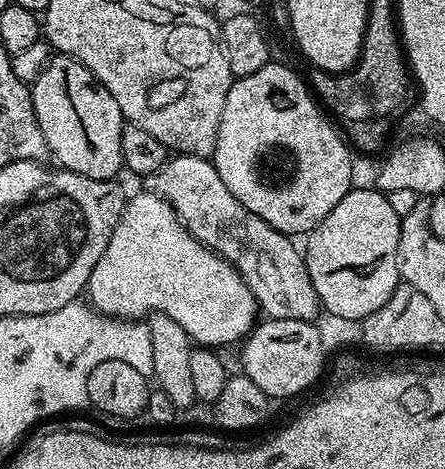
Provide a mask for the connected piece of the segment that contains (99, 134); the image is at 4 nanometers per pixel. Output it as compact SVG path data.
M54 56L42 68L38 80L30 83L34 116L38 120L38 128L42 128L42 136L46 136L48 153L57 158L63 169L74 172L78 176L90 176L90 180L107 182L117 177L116 173L124 170L122 160L122 132L126 119L118 108L118 100L106 92L106 88L76 58Z

